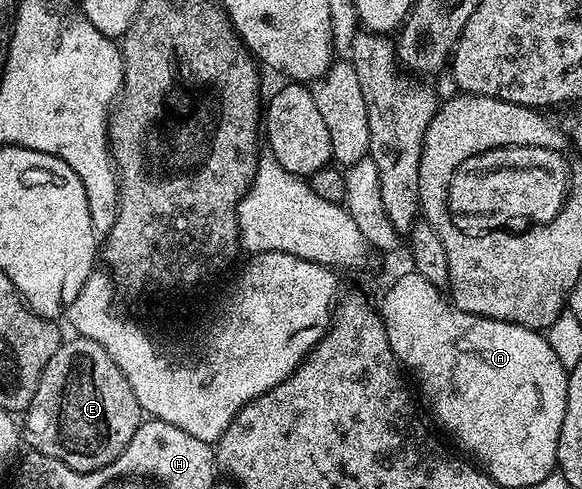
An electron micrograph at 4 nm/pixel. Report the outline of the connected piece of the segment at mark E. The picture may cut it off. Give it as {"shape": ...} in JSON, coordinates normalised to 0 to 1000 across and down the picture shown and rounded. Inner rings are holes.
{"shape":[[[124,689],[119,701],[105,699],[79,755],[72,755],[58,820],[38,849],[38,898],[53,920],[93,935],[120,959],[167,963],[189,951],[223,910],[223,894],[242,863],[237,812],[230,812],[223,779],[189,722],[168,697]]]}

